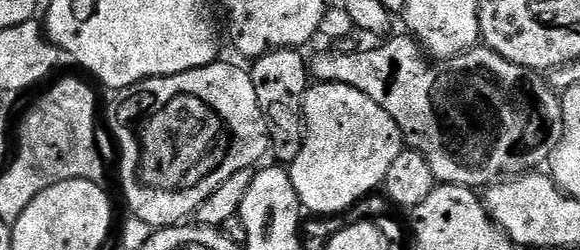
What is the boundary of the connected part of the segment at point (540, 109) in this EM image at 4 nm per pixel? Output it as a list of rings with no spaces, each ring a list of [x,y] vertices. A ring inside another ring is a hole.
[[[409,35],[393,37],[375,44],[378,45],[375,49],[362,49],[359,53],[318,53],[314,58],[312,56],[309,58],[308,72],[315,82],[356,87],[356,91],[364,91],[364,95],[368,95],[372,103],[380,103],[380,107],[384,107],[384,111],[392,115],[396,127],[400,127],[403,142],[420,155],[424,155],[424,159],[428,159],[428,167],[432,167],[435,182],[443,185],[467,185],[469,189],[482,191],[503,179],[537,170],[541,166],[538,164],[541,161],[543,164],[547,160],[552,142],[562,136],[562,103],[559,94],[550,88],[545,76],[539,75],[533,69],[520,67],[504,59],[504,55],[485,47],[475,47],[459,57],[448,57],[435,63],[413,37]]]

